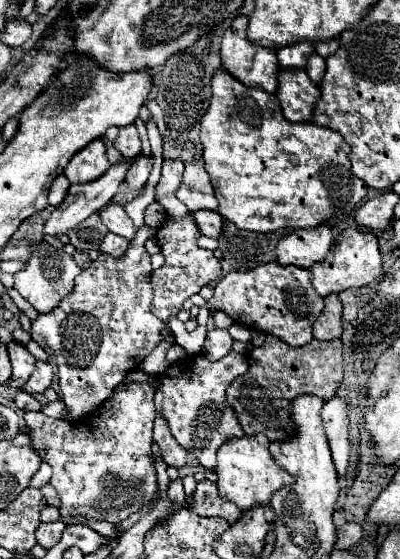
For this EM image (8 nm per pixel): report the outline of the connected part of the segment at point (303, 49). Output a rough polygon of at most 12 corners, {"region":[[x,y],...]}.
{"region":[[303,41],[279,49],[283,69],[305,69],[313,45]]}

